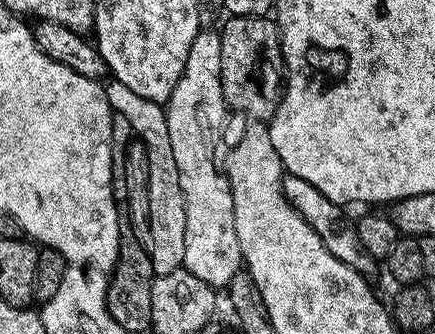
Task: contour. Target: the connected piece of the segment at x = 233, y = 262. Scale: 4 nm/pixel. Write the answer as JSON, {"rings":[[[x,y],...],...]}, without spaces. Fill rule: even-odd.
{"rings":[[[200,30],[192,42],[192,50],[188,50],[188,62],[184,62],[184,70],[172,90],[170,99],[166,101],[166,121],[168,122],[168,138],[172,141],[172,154],[176,158],[176,170],[180,174],[180,190],[184,194],[184,262],[187,268],[200,282],[212,289],[225,289],[232,278],[243,267],[240,254],[240,242],[236,238],[236,222],[232,206],[232,190],[225,171],[214,161],[214,123],[228,112],[222,79],[220,78],[220,31]]]}

